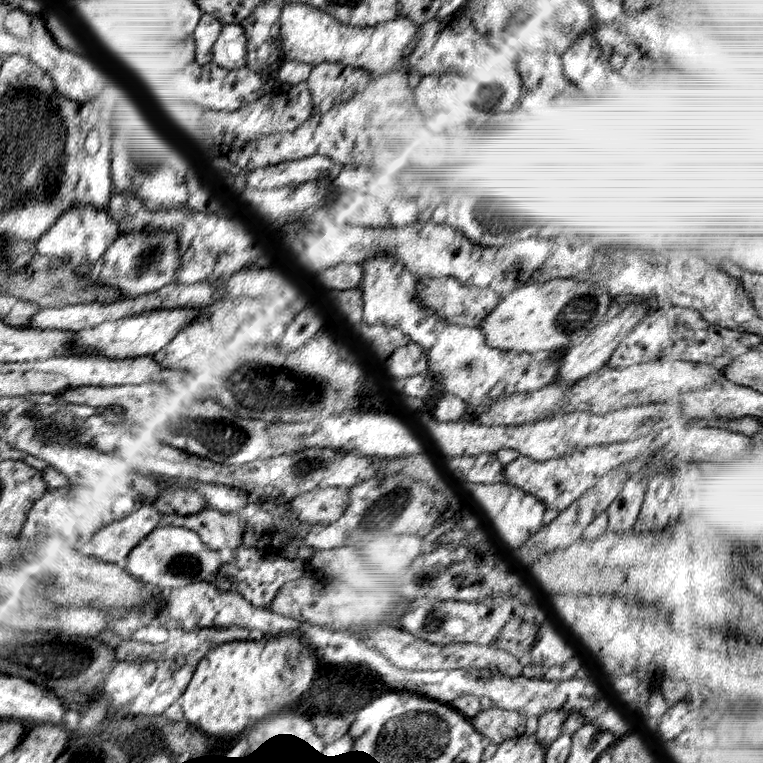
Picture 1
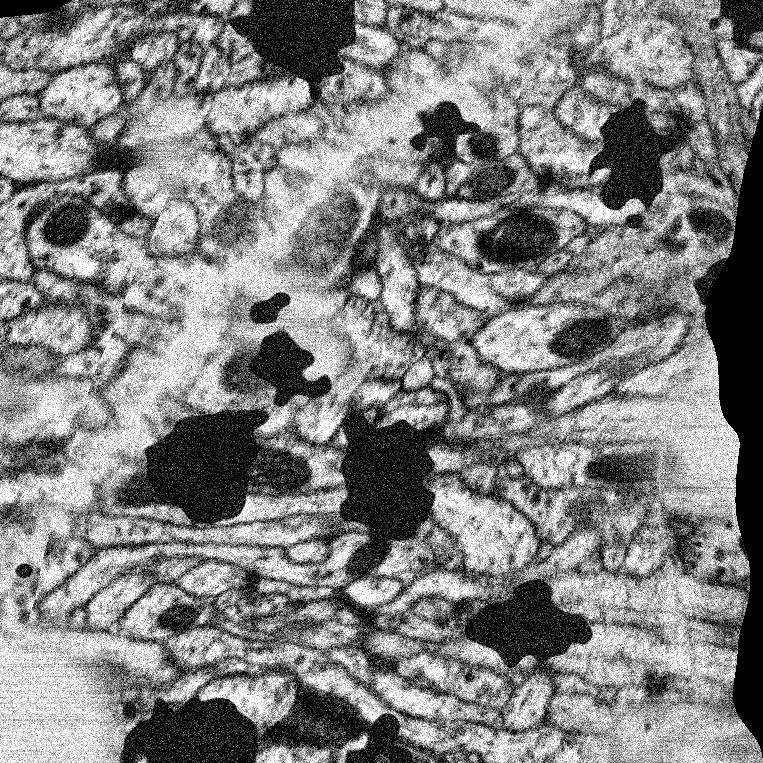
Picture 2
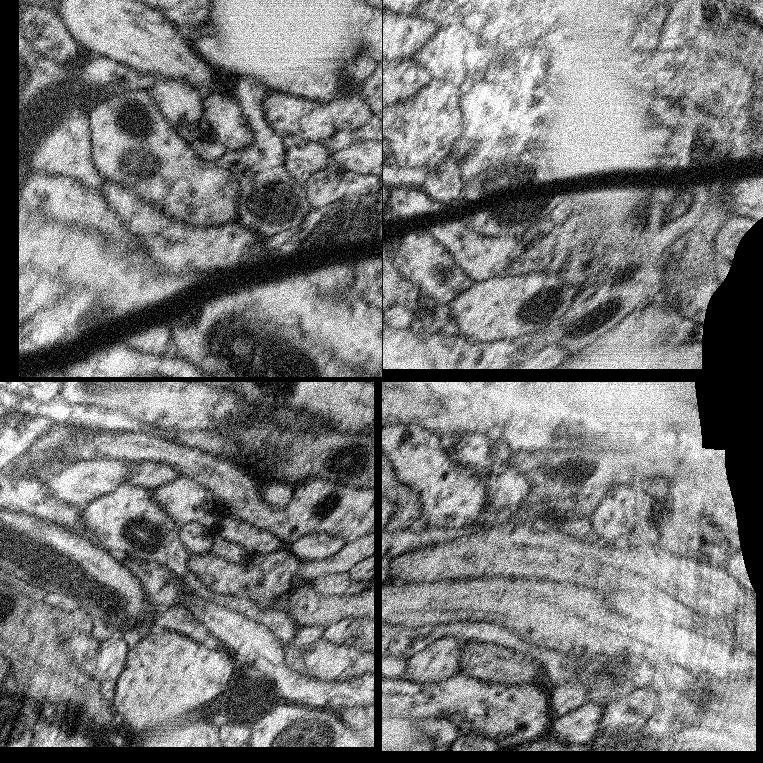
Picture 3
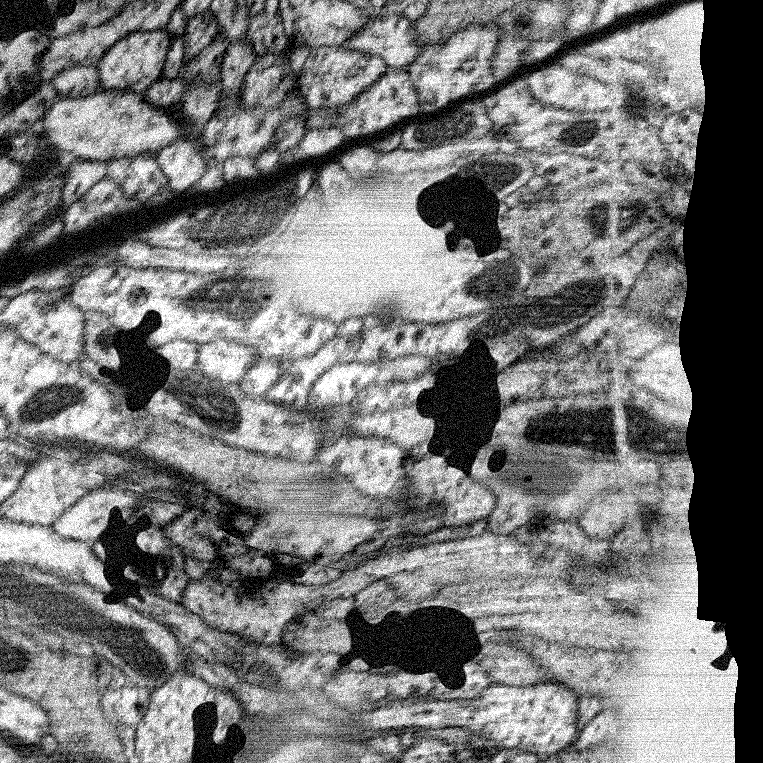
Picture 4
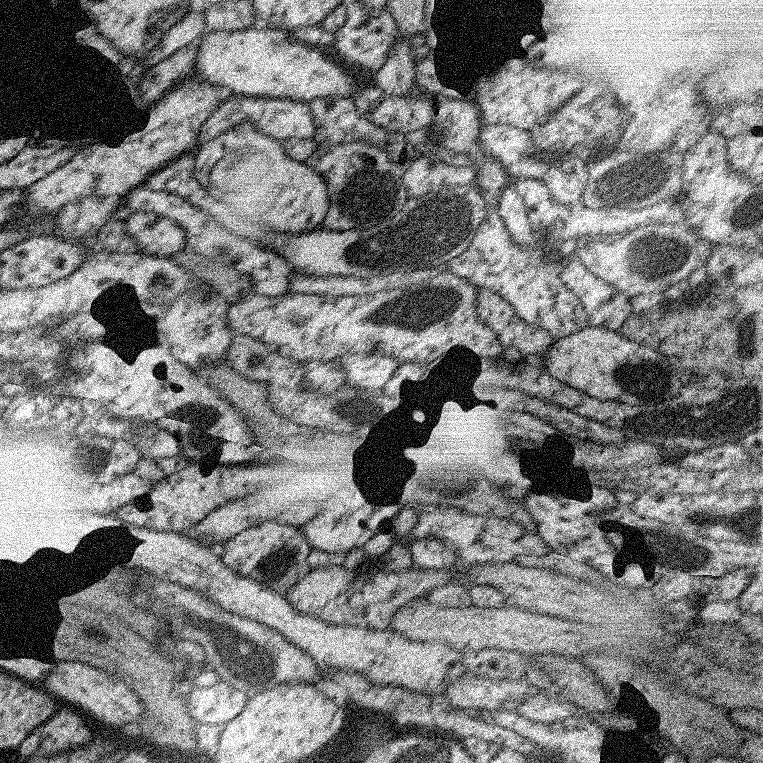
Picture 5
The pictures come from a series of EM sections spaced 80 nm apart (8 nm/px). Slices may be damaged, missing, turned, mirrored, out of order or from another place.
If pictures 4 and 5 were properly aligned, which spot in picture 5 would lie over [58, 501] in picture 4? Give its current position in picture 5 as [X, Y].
[190, 510]

